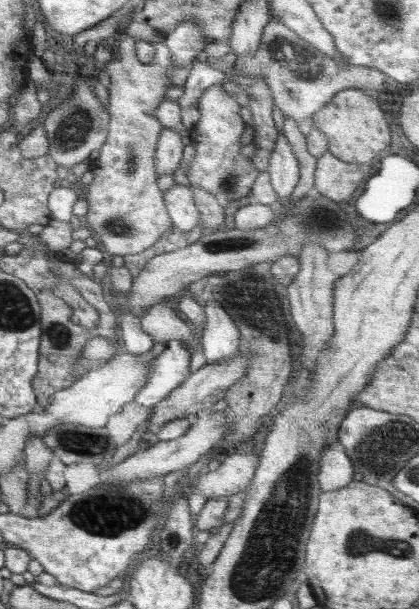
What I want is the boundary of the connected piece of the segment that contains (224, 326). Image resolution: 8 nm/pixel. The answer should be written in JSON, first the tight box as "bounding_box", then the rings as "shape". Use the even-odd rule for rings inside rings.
{"bounding_box":[201,294,241,365],"shape":[[[206,294],[205,301],[206,323],[201,331],[201,342],[208,365],[235,354],[240,348],[241,335],[224,306],[214,296]]]}

